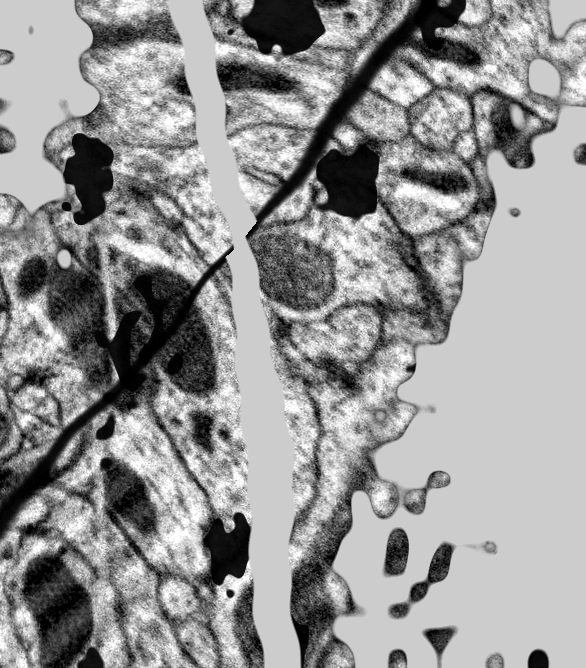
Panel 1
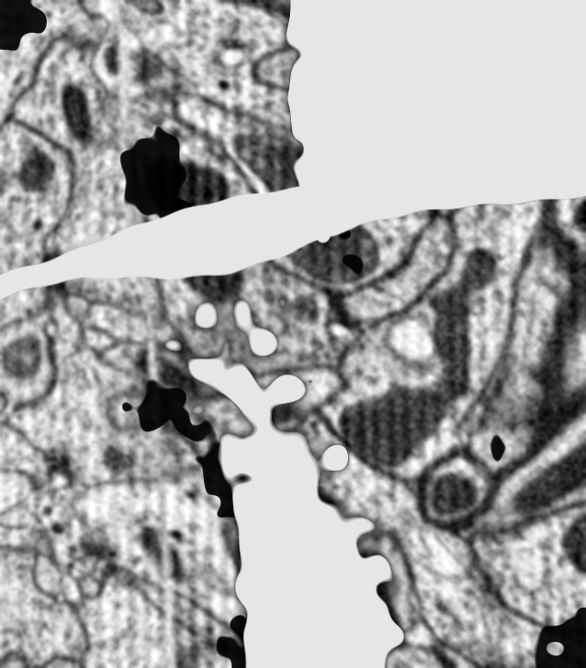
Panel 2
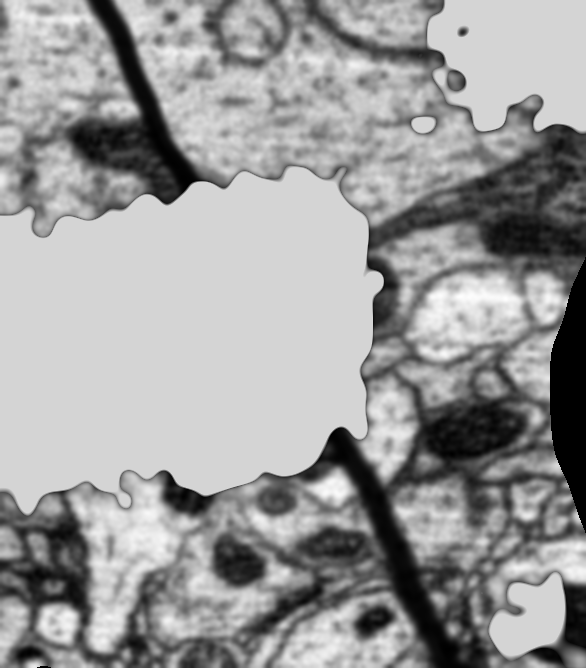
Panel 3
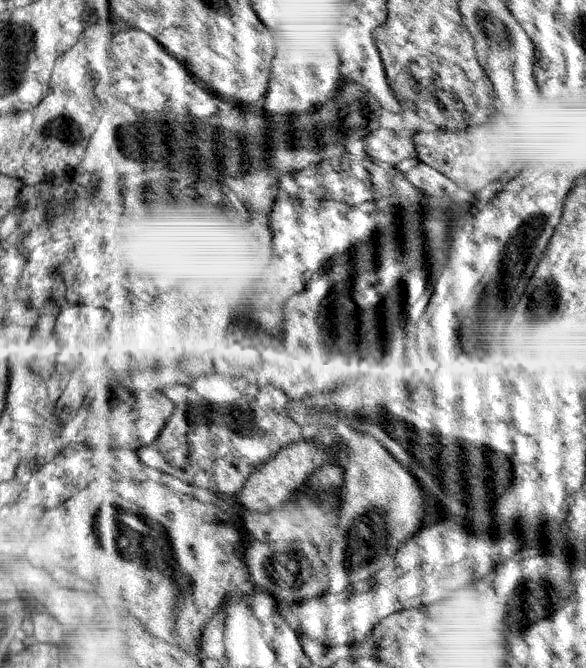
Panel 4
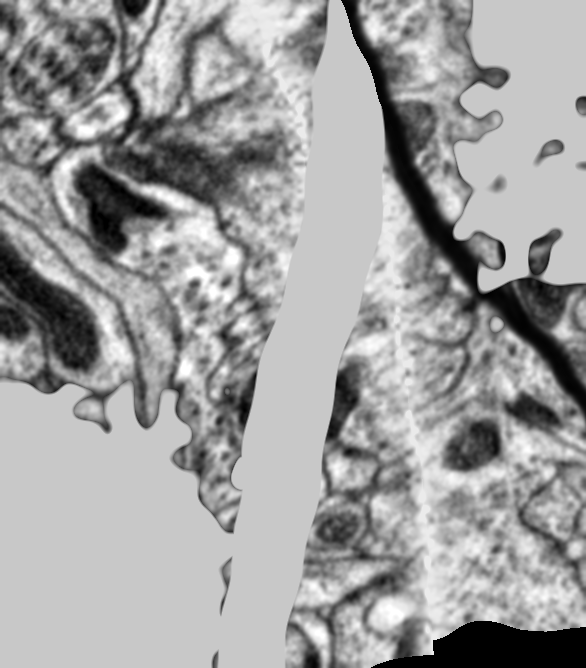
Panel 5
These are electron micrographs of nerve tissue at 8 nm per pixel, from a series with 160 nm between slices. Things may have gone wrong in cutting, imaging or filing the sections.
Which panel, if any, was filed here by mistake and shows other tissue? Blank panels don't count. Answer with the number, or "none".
3

